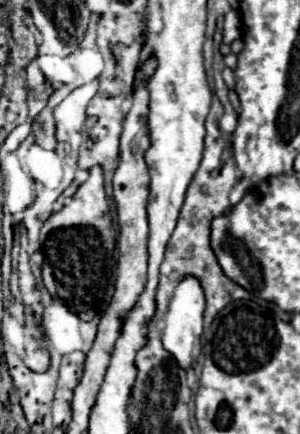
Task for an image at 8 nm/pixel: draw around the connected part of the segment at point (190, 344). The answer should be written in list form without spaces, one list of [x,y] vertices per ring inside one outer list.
[[[184,278],[174,292],[174,298],[170,302],[168,314],[164,318],[164,334],[162,334],[162,344],[164,348],[172,354],[174,362],[178,364],[178,368],[182,370],[190,370],[198,356],[200,356],[200,334],[202,334],[202,314],[204,314],[204,292],[200,282],[196,282],[196,278]]]

